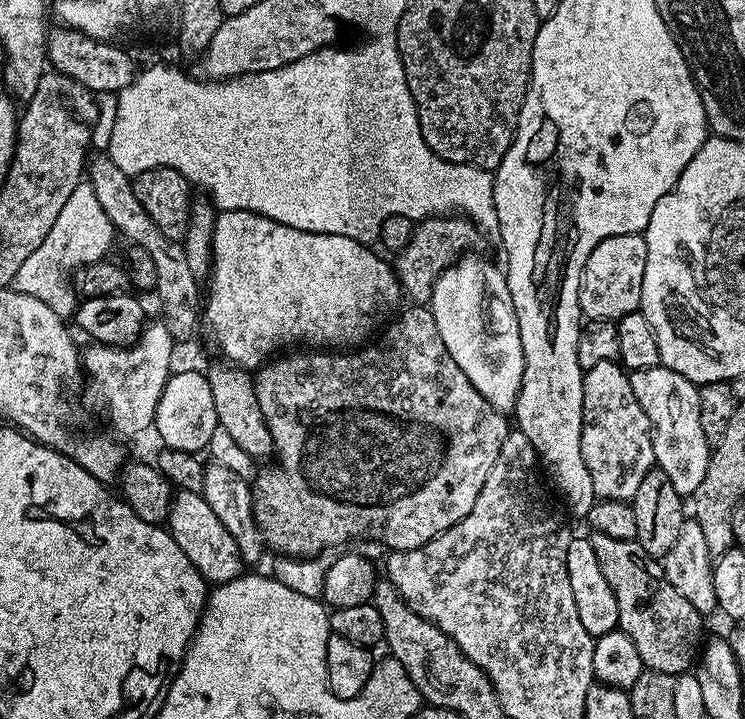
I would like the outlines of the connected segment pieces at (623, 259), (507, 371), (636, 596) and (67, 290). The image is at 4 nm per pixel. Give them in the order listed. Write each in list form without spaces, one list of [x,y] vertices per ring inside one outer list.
[[[618,234],[598,242],[582,266],[580,285],[575,303],[580,303],[579,315],[585,321],[618,322],[626,314],[637,311],[640,306],[642,274],[646,270],[646,242],[640,234]]]
[[[464,254],[455,261],[454,266],[449,266],[437,276],[436,281],[432,283],[432,294],[430,297],[430,311],[434,322],[438,326],[438,334],[442,338],[442,342],[446,346],[446,350],[450,354],[450,358],[454,358],[454,362],[464,371],[466,378],[474,386],[474,390],[478,390],[478,394],[482,394],[482,398],[486,398],[486,402],[490,407],[495,408],[498,412],[505,414],[511,413],[516,406],[516,395],[520,392],[520,383],[522,382],[522,374],[524,373],[524,355],[522,354],[522,342],[518,334],[518,318],[516,311],[512,305],[510,298],[510,290],[508,289],[508,277],[496,273],[496,268],[492,264],[487,264],[484,260],[479,260],[473,254]]]
[[[592,532],[590,539],[598,566],[602,566],[602,574],[616,595],[619,631],[633,640],[645,669],[675,677],[687,673],[698,660],[705,617],[670,586],[663,563],[646,554],[636,539],[609,538],[597,532]]]
[[[81,182],[74,194],[70,194],[66,206],[62,206],[62,211],[58,213],[54,226],[50,226],[50,234],[46,234],[42,246],[34,250],[31,261],[40,264],[40,268],[23,264],[18,274],[14,274],[11,287],[17,292],[30,294],[46,302],[46,306],[50,306],[50,310],[54,310],[54,314],[61,318],[71,317],[78,307],[77,289],[73,285],[72,289],[68,282],[72,271],[74,276],[77,270],[103,261],[112,248],[112,236],[114,237],[114,229],[110,218],[106,218],[106,210],[102,210],[102,205],[98,202],[98,194],[94,194],[91,184]]]

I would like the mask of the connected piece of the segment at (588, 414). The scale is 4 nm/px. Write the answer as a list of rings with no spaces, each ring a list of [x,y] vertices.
[[[615,359],[600,360],[584,372],[582,394],[582,458],[590,470],[597,500],[631,502],[642,486],[642,478],[653,471],[656,459],[652,445],[652,423],[634,398],[629,373]]]

